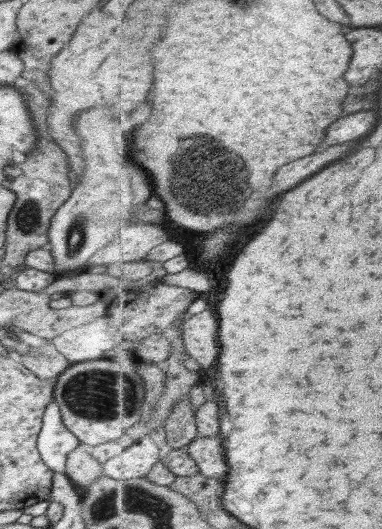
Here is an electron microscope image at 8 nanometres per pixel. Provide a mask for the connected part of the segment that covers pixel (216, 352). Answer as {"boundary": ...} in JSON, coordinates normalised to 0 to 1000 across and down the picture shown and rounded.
{"boundary":[[[555,586],[482,599],[474,631],[490,669],[500,675],[505,692],[521,699],[555,692],[576,673],[571,620],[576,612]]]}

